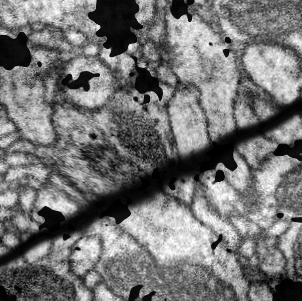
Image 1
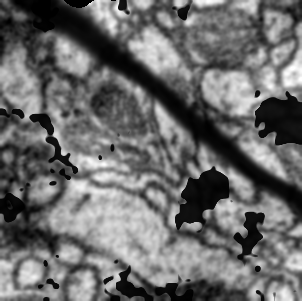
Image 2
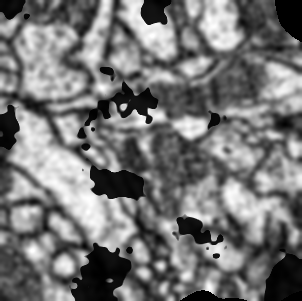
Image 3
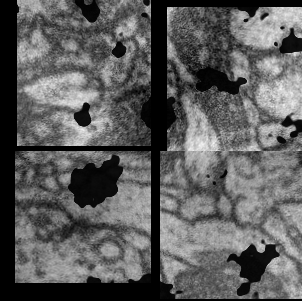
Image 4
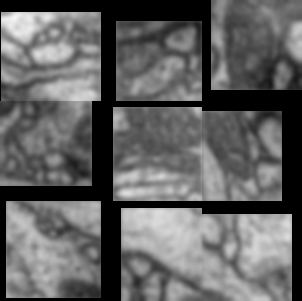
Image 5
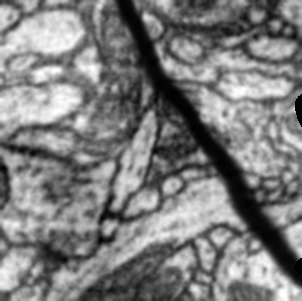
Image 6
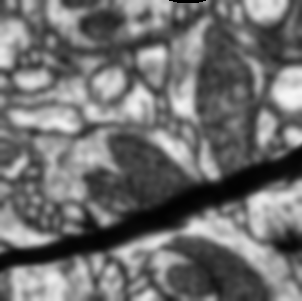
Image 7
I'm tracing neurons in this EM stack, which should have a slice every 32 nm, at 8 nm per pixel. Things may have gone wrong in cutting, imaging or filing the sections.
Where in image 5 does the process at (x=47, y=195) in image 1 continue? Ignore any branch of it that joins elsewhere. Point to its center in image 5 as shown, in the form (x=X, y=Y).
(x=62, y=177)

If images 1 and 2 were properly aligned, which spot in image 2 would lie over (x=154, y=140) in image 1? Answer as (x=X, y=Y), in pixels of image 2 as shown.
(x=133, y=117)

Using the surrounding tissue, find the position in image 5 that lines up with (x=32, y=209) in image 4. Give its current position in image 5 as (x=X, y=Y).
(x=35, y=208)

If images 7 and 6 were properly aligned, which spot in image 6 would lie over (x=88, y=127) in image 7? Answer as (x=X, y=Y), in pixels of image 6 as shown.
(x=216, y=88)

